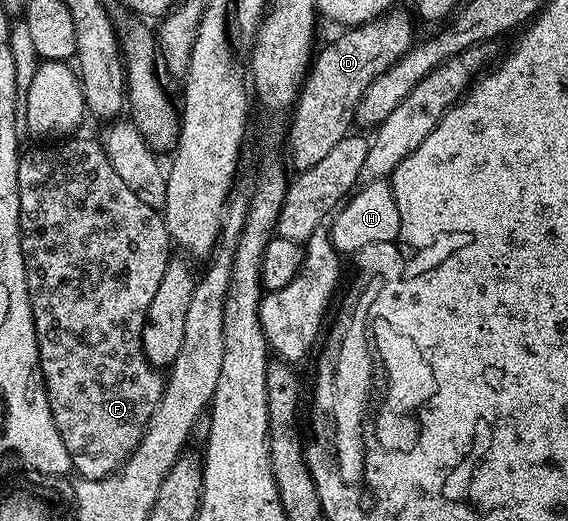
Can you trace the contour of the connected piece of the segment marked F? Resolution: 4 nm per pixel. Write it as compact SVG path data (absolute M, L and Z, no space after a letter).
M66 138L55 148L34 148L31 152L23 151L18 157L18 193L20 194L20 238L22 251L26 254L26 277L28 278L28 294L32 306L32 318L36 326L38 353L42 363L42 377L46 380L46 393L52 410L52 418L56 422L56 430L60 430L60 438L64 438L64 446L70 455L71 469L83 480L102 480L106 476L117 473L126 463L126 459L136 450L142 440L147 419L152 409L162 397L164 376L157 368L153 368L144 354L142 331L148 314L148 306L152 306L152 298L160 286L160 278L164 278L164 266L172 258L172 241L162 213L152 206L146 206L132 194L128 186L106 157L105 150L97 139L78 140Z

